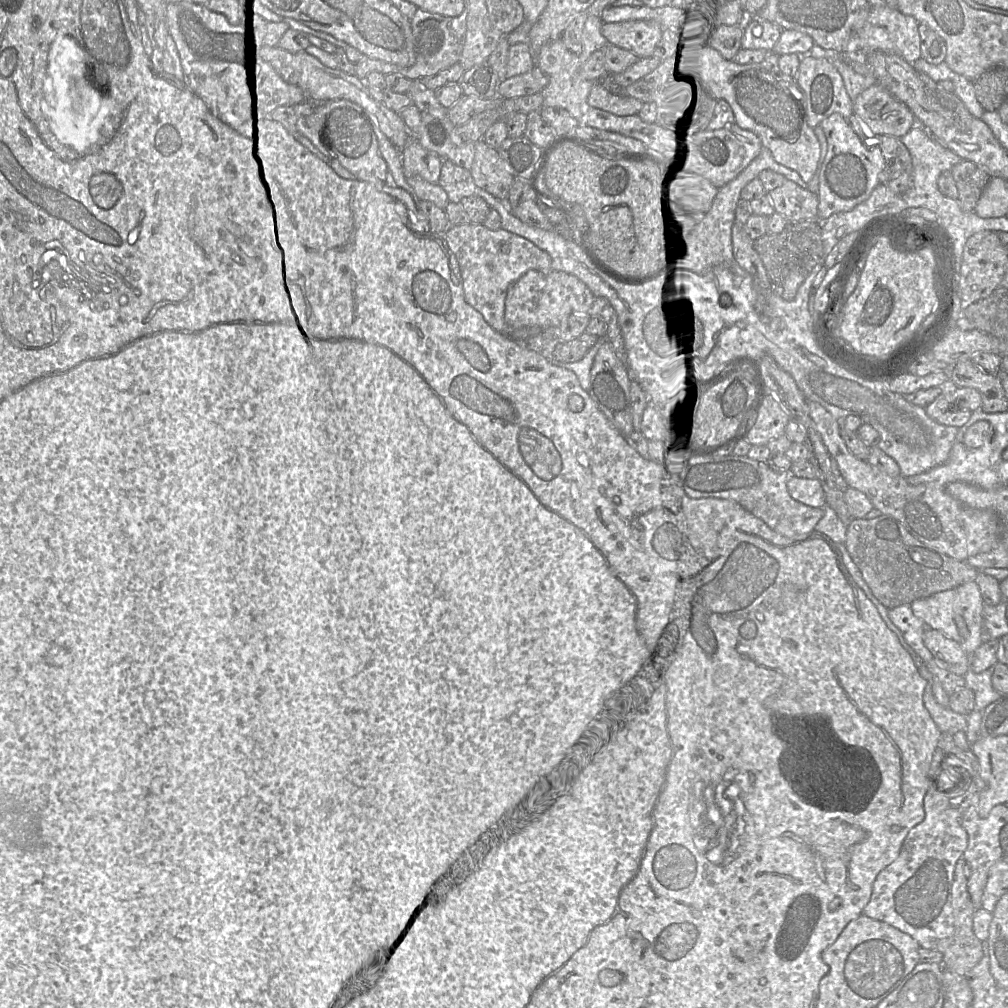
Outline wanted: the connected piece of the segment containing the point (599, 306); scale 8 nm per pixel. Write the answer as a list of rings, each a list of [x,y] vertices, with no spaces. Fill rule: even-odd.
[[[529,270],[507,290],[504,318],[512,331],[523,328],[559,328],[561,322],[571,314],[586,314],[602,319],[607,325],[606,341],[610,343],[616,355],[626,363],[627,354],[616,311],[607,299],[594,295],[574,275],[561,270],[550,270],[547,273]]]

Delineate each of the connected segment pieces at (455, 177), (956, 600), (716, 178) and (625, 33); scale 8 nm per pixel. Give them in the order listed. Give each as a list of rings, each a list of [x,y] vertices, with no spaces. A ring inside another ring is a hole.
[[[448,160],[442,163],[437,184],[445,191],[449,202],[453,203],[460,203],[463,198],[473,196],[476,192],[476,185],[470,172]]]
[[[975,581],[967,582],[956,588],[938,592],[911,603],[912,611],[916,617],[922,619],[928,627],[942,632],[946,637],[959,643],[969,656],[972,656],[983,643],[983,606],[984,602],[980,589]]]
[[[728,124],[721,129],[701,133],[677,135],[684,161],[698,175],[720,189],[741,173],[761,152],[759,138],[737,124]]]
[[[630,20],[603,23],[601,33],[608,44],[627,50],[642,59],[653,55],[663,29],[654,21]]]

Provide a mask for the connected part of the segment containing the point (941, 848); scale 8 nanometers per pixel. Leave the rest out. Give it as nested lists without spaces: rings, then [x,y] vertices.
[[[930,785],[924,797],[925,818],[906,836],[898,857],[876,877],[863,915],[908,934],[920,947],[944,953],[955,934],[952,884],[958,859],[968,845],[962,815],[951,806],[955,786]]]

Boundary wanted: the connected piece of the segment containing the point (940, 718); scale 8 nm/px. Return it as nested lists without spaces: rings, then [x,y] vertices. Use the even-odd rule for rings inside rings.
[[[928,684],[924,690],[923,701],[933,721],[942,732],[937,747],[941,748],[946,754],[951,747],[955,745],[953,742],[953,734],[958,731],[966,732],[967,717],[952,711],[949,707],[943,707],[938,704],[934,699],[931,687]]]

